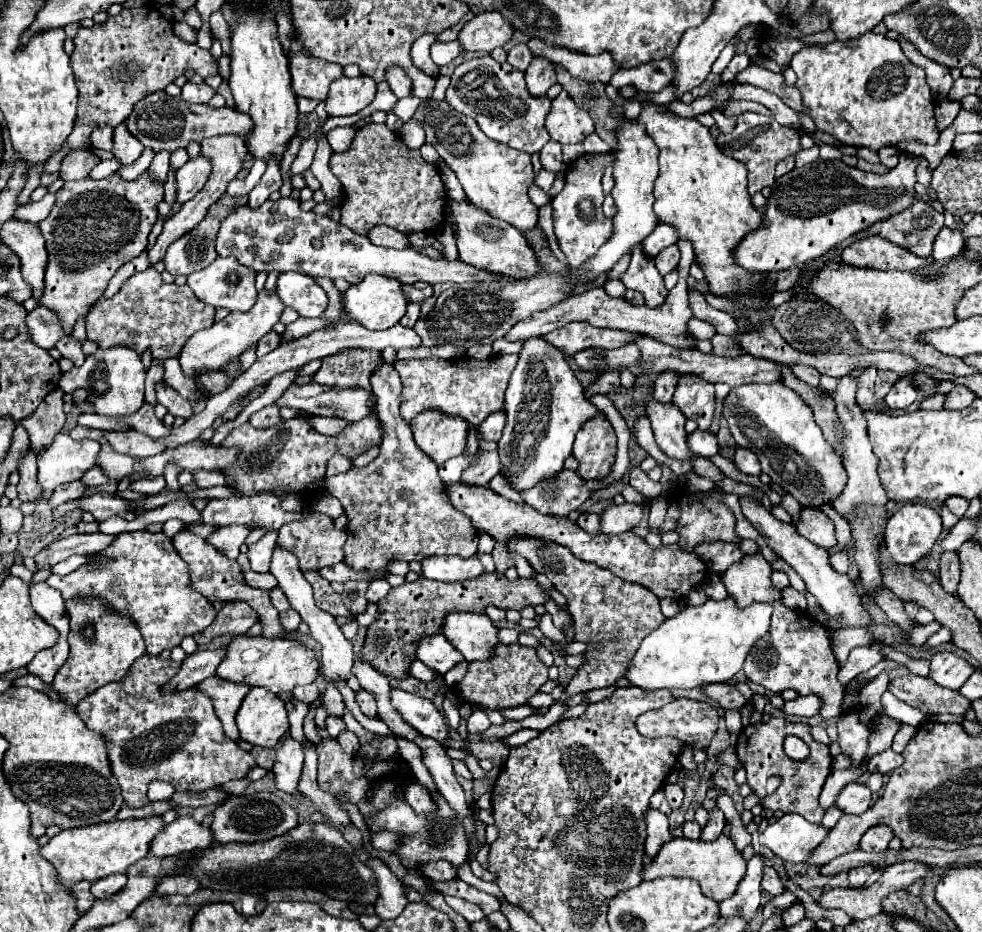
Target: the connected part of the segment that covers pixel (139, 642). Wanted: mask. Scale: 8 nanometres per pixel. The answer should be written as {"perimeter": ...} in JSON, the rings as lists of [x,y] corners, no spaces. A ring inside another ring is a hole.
{"perimeter":[[[86,596],[86,600],[66,600],[66,612],[70,616],[70,654],[66,664],[54,676],[54,692],[58,692],[66,702],[80,702],[96,688],[120,680],[126,670],[146,652],[142,634],[134,620],[128,616],[118,616],[112,608],[106,608],[102,600]]]}

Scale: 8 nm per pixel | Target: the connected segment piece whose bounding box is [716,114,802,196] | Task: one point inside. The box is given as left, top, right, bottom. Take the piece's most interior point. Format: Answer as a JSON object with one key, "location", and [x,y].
{"location":[759,148]}

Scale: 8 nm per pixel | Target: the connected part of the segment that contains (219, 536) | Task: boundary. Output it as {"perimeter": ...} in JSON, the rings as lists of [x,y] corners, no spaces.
{"perimeter":[[[232,526],[232,528],[218,528],[218,532],[214,532],[208,542],[220,550],[222,554],[226,554],[228,558],[238,558],[240,554],[240,546],[244,544],[246,536],[252,532],[252,528],[242,528],[242,526]]]}

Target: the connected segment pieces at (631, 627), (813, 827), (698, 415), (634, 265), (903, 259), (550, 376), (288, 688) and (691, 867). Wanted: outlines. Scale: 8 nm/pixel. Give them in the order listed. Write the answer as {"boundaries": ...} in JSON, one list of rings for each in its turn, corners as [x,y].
{"boundaries":[[[[516,536],[514,540],[506,540],[506,550],[510,554],[524,556],[536,572],[542,572],[550,578],[554,588],[568,598],[568,610],[574,618],[576,640],[582,642],[608,642],[600,650],[588,650],[588,664],[578,668],[576,676],[566,686],[566,696],[572,698],[578,692],[588,692],[594,688],[604,688],[616,684],[620,678],[626,678],[626,668],[630,666],[630,656],[638,650],[638,644],[648,636],[654,628],[658,628],[666,618],[660,612],[660,600],[642,584],[630,584],[626,580],[618,580],[618,576],[610,574],[596,564],[578,560],[568,548],[562,544],[554,544],[548,540],[534,540],[532,536]]],[[[784,814],[782,818],[770,822],[770,826],[760,834],[760,844],[768,846],[784,862],[806,862],[812,856],[814,848],[818,848],[818,844],[826,838],[828,832],[830,830],[824,828],[822,824],[810,824],[798,814]]],[[[696,378],[692,384],[678,384],[674,404],[686,418],[696,420],[700,430],[708,430],[714,416],[714,386],[704,378]]],[[[642,244],[634,246],[630,266],[624,272],[622,282],[626,284],[626,288],[642,292],[646,304],[652,308],[660,306],[668,294],[668,290],[664,288],[664,282],[662,282],[662,274],[654,268],[654,258],[650,258],[650,256],[646,256],[646,252],[642,252]]],[[[866,236],[846,246],[842,252],[842,262],[872,268],[872,270],[916,270],[926,264],[926,260],[914,256],[906,248],[900,248],[892,242],[886,242],[880,236]]],[[[528,338],[518,354],[518,364],[510,376],[510,384],[506,390],[506,428],[502,438],[498,440],[498,454],[502,468],[508,470],[508,482],[514,490],[532,488],[536,482],[554,476],[562,470],[562,462],[572,454],[572,442],[580,426],[596,414],[604,414],[592,402],[584,398],[584,388],[576,374],[572,372],[566,356],[558,352],[552,344],[546,344],[544,338]]],[[[234,636],[224,648],[226,656],[216,668],[216,676],[230,682],[260,686],[278,694],[278,692],[292,692],[292,688],[298,684],[312,684],[318,674],[318,660],[314,652],[306,646],[296,646],[294,642],[284,638]]],[[[722,834],[714,842],[702,842],[702,840],[688,840],[688,838],[674,838],[662,846],[658,856],[644,868],[642,878],[644,880],[654,880],[662,876],[678,876],[678,878],[692,878],[700,884],[702,892],[716,900],[722,902],[730,896],[734,896],[742,876],[746,874],[746,858],[742,856],[740,850],[736,850],[732,838]]]]}

